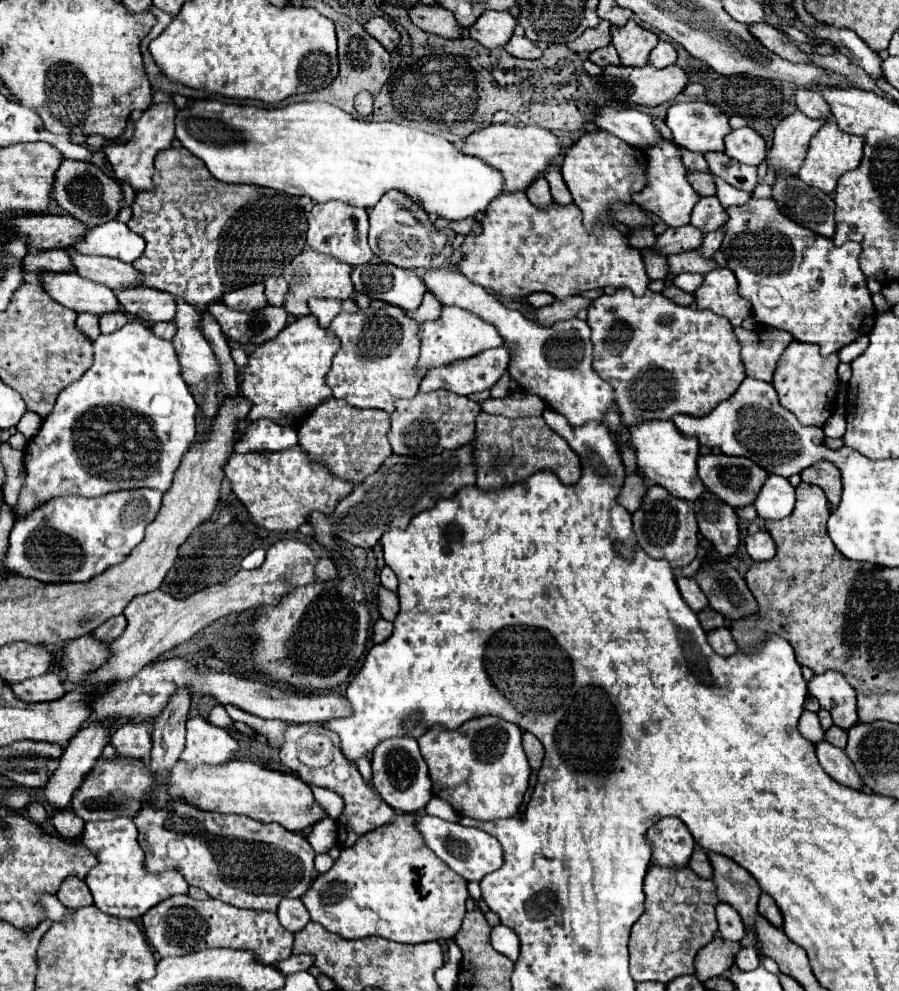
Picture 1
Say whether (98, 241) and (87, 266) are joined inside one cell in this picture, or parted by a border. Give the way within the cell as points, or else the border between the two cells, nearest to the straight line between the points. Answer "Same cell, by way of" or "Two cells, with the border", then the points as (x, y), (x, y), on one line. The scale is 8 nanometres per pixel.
Two cells, with the border (71, 248), (71, 250), (82, 255), (113, 257), (114, 259), (132, 264)

